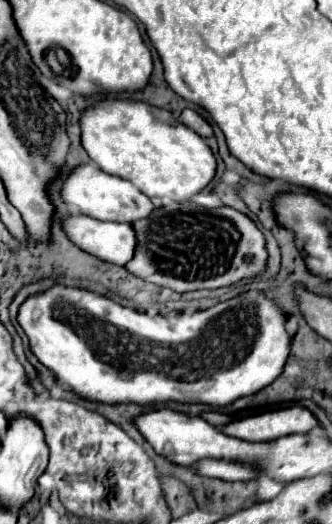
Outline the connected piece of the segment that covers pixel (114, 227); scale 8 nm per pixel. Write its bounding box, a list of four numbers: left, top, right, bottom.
[64,216,136,266]

